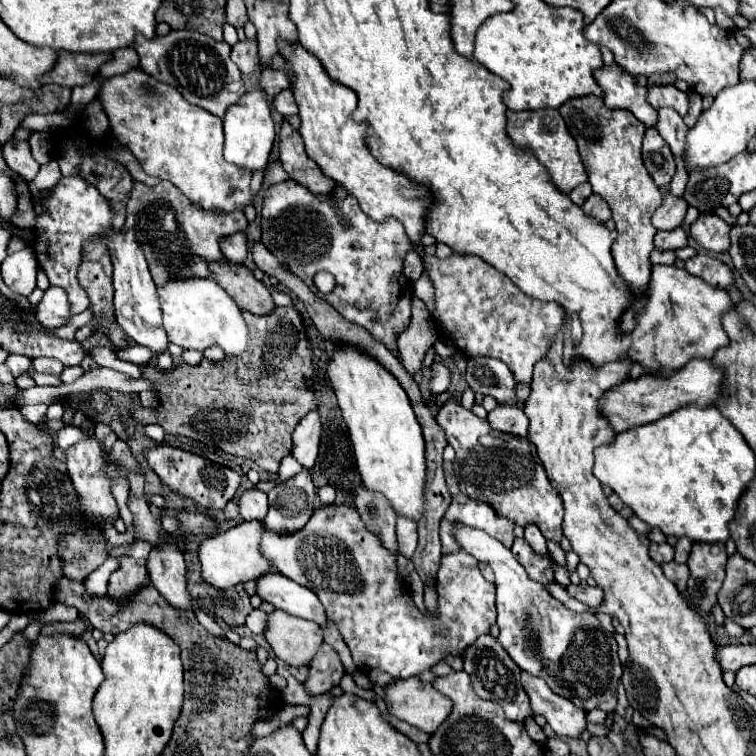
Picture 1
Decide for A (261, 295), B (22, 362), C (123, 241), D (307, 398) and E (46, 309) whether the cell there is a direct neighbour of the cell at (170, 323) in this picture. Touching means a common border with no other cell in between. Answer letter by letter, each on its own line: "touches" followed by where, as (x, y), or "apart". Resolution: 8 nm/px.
A: touches (228, 294)
B: apart
C: touches (162, 315)
D: touches (248, 337)
E: apart

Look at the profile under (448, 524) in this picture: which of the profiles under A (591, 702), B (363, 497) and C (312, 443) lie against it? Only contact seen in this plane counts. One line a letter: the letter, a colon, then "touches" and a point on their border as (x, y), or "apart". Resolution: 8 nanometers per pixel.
A: touches (478, 529)
B: apart
C: apart

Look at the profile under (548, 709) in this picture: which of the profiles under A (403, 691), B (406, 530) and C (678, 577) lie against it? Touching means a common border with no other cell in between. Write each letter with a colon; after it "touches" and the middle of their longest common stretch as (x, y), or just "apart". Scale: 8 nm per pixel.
A: apart
B: apart
C: apart

